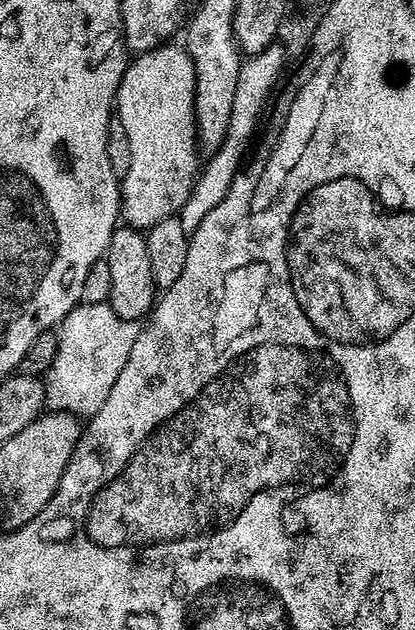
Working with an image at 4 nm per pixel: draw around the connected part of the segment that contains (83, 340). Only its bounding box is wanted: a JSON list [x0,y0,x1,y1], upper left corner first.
[46,302,140,418]

